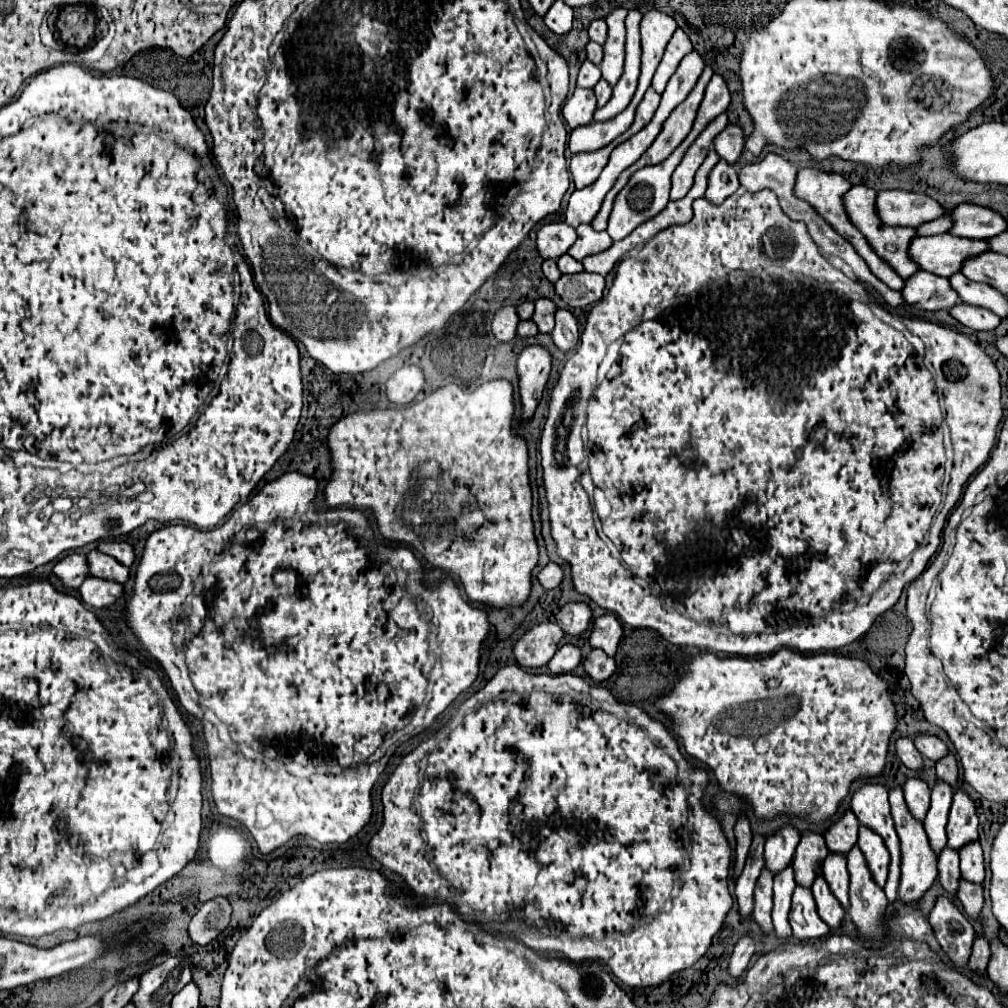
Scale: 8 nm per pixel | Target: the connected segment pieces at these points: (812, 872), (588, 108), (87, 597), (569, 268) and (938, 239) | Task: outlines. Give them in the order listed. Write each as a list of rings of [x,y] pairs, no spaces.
[[[805,831],[801,835],[801,841],[795,851],[793,869],[795,869],[795,881],[803,887],[811,887],[813,879],[819,875],[823,867],[823,859],[827,857],[827,845],[821,833]]]
[[[575,89],[575,93],[565,101],[563,105],[563,119],[567,121],[567,125],[579,127],[579,125],[587,125],[593,121],[593,113],[597,109],[595,103],[595,93],[593,89]]]
[[[95,577],[87,579],[79,587],[79,593],[81,593],[81,599],[91,607],[113,605],[115,601],[119,601],[125,595],[121,583],[111,583],[107,579],[95,579]]]
[[[567,253],[557,259],[557,265],[559,265],[561,273],[581,273],[583,271],[583,265],[577,259],[573,259],[571,255],[567,255]]]
[[[941,233],[931,237],[915,237],[909,255],[915,257],[915,265],[919,269],[931,271],[939,277],[951,277],[961,269],[961,263],[967,257],[979,255],[987,249],[989,247],[985,241],[973,241],[951,233]]]

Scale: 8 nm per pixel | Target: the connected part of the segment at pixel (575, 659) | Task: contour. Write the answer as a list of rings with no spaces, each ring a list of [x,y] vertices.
[[[565,643],[563,647],[557,649],[553,659],[549,661],[549,671],[551,673],[571,673],[577,665],[581,665],[581,649],[575,643]]]

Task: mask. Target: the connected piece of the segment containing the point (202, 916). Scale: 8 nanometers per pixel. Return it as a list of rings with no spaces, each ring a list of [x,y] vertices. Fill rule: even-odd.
[[[227,897],[209,899],[199,907],[189,923],[189,937],[197,945],[211,943],[219,933],[223,933],[231,921],[231,903]]]

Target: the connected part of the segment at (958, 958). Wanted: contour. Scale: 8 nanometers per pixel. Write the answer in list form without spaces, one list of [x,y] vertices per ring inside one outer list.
[[[937,897],[929,913],[929,923],[943,951],[949,955],[953,965],[961,969],[971,955],[971,945],[975,939],[975,929],[969,919],[949,897]]]

